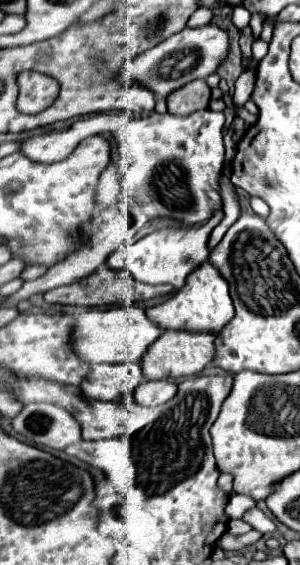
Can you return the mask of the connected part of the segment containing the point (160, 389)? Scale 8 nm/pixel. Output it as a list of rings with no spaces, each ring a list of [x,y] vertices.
[[[145,381],[135,391],[135,401],[139,405],[163,405],[177,393],[177,383],[173,381]]]

